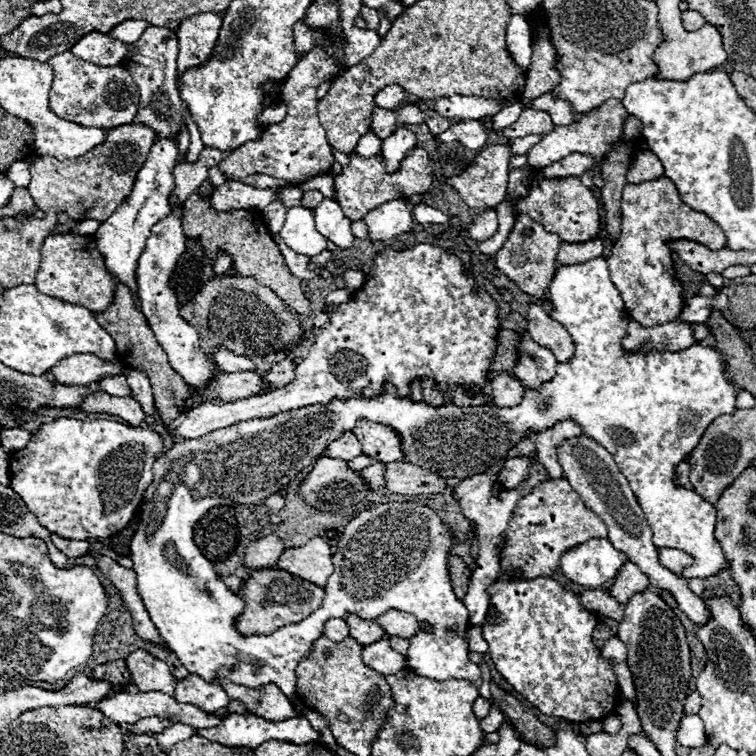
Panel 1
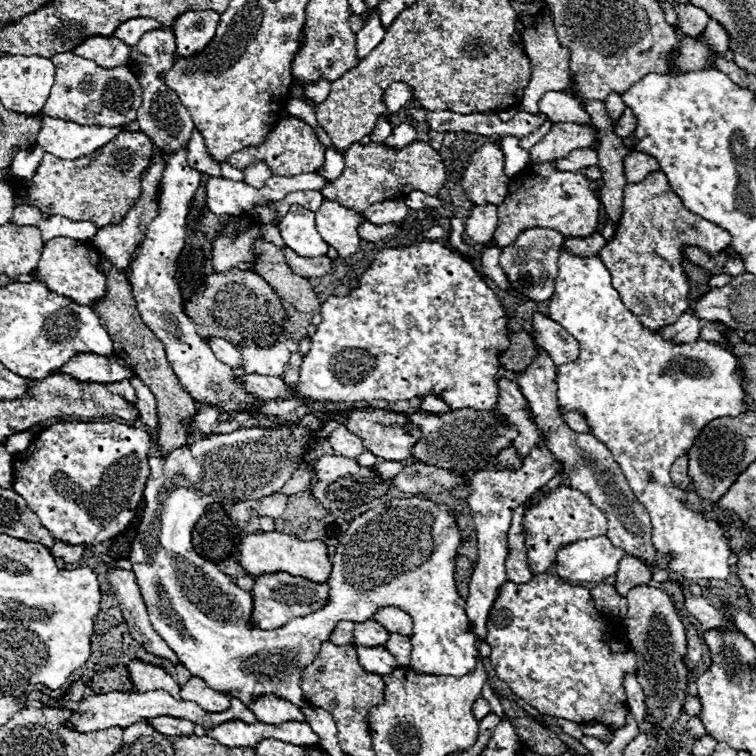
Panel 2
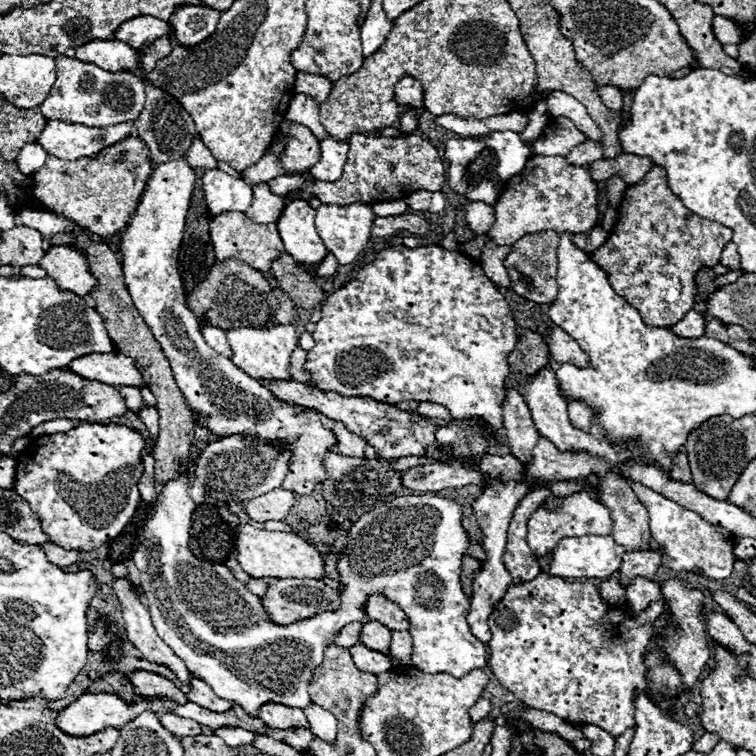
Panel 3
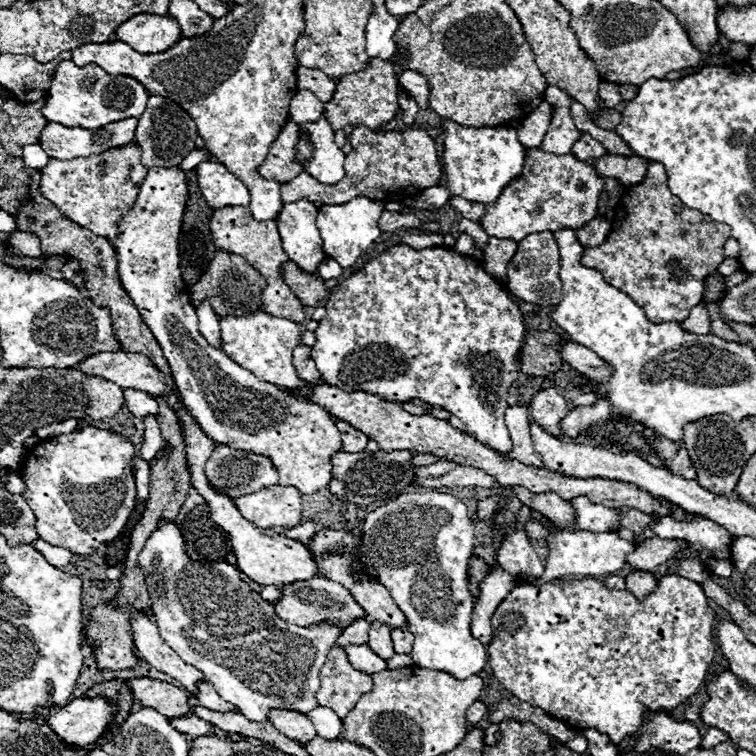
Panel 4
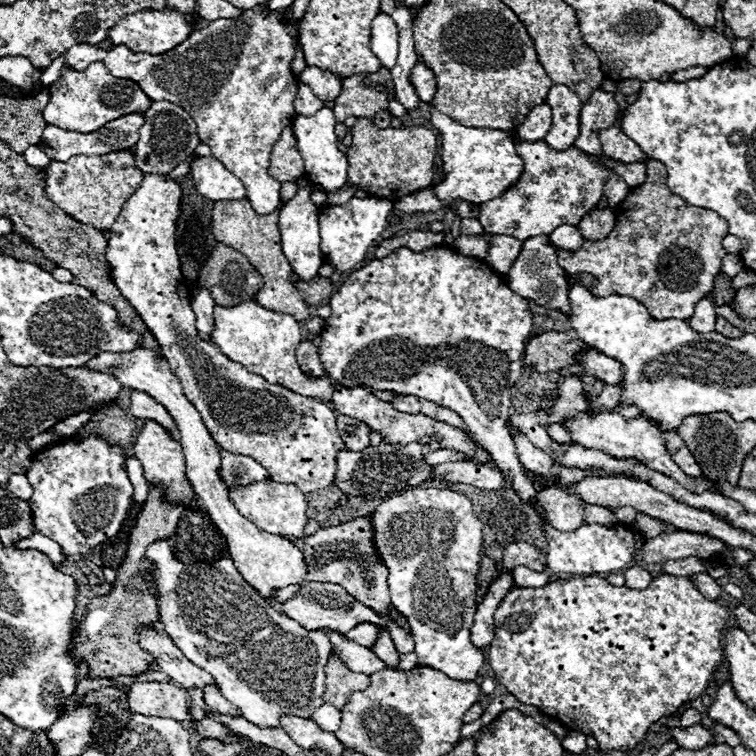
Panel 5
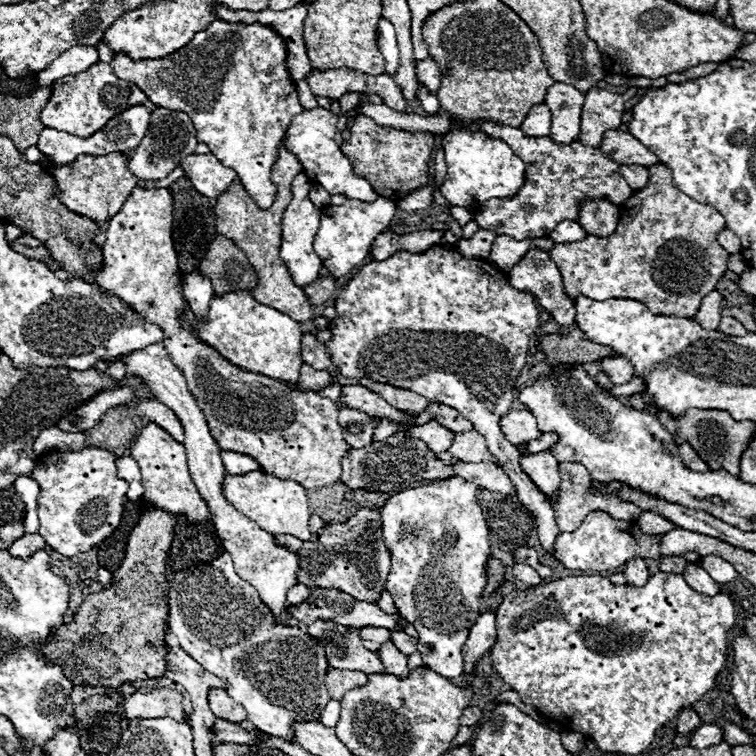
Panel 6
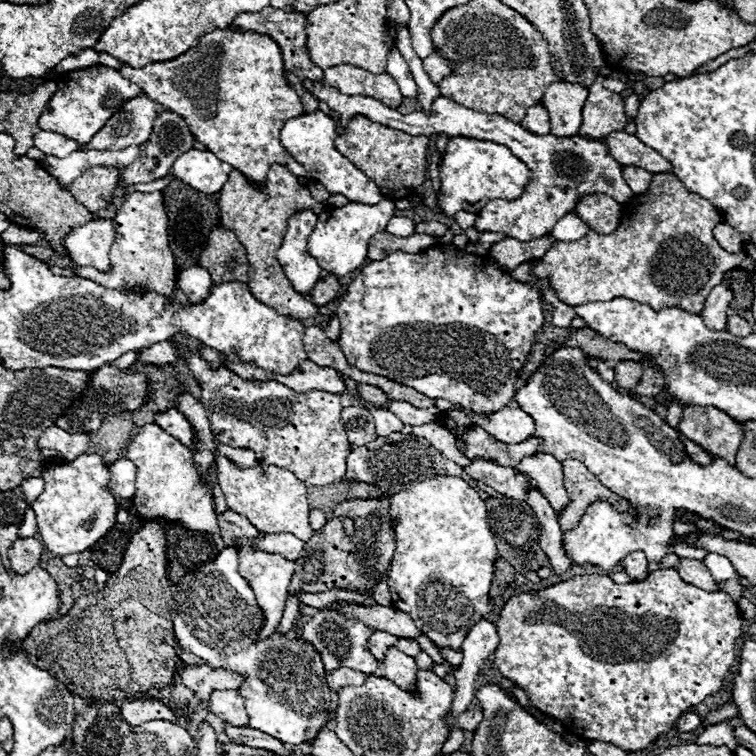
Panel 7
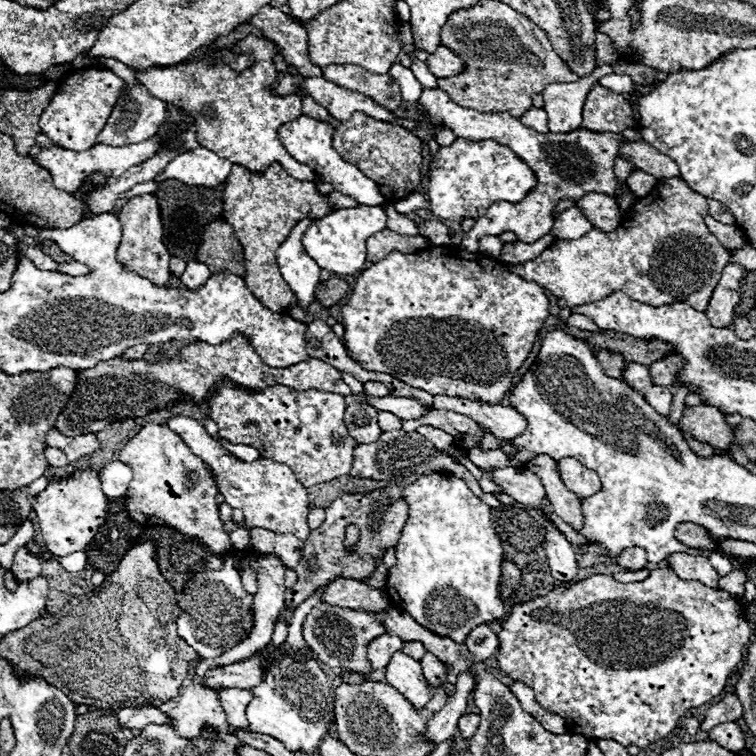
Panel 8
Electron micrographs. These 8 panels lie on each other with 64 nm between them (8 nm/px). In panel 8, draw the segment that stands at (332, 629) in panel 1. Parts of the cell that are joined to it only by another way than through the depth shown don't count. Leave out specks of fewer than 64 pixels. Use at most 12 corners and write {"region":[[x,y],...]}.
{"region":[[390,634],[376,636],[370,646],[374,670],[384,670],[402,640]]}

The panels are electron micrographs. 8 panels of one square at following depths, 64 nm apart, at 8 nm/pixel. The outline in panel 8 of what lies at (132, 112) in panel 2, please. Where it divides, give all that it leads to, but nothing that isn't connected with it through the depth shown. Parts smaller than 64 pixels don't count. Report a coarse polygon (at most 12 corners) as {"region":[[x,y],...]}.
{"region":[[90,68],[58,86],[42,132],[92,148],[124,80]]}

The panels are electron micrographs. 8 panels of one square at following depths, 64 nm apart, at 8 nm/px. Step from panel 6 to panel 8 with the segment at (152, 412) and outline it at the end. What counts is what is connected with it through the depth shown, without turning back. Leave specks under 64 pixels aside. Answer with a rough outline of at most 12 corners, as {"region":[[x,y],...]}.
{"region":[[204,426],[166,428],[216,474],[250,528],[306,540],[308,492],[288,466],[234,460]]}

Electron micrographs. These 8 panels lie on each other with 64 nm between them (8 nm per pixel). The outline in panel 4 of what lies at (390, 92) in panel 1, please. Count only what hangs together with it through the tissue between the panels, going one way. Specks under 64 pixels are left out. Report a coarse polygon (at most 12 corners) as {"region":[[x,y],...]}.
{"region":[[406,70],[400,84],[416,100],[418,108],[428,106],[426,76]]}

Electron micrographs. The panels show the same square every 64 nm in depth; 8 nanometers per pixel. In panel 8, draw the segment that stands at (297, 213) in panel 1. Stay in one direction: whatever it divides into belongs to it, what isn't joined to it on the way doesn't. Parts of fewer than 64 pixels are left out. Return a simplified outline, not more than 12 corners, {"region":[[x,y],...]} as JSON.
{"region":[[312,218],[294,224],[276,250],[282,278],[300,306],[294,320],[308,314],[320,284],[320,268],[306,254],[302,236]]}

